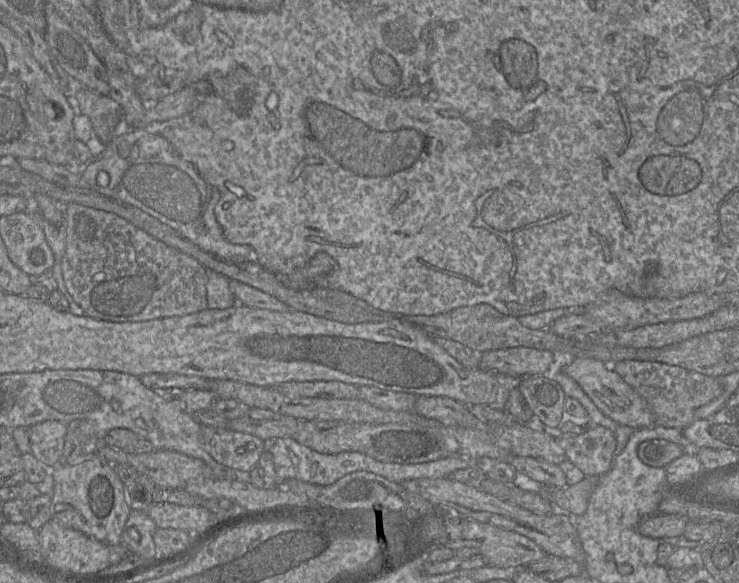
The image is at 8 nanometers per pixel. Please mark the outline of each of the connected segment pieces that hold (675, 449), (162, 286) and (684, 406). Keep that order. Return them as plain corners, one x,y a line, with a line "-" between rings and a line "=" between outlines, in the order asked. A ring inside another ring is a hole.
654,439
639,444
637,456
647,466
665,468
672,461
686,453
686,451
686,449
673,442
=
76,203
63,204
64,221
67,227
66,250
61,262
65,286
74,301
89,317
111,322
141,322
174,316
183,316
207,309
207,278
210,269
207,269
195,258
155,239
144,230
136,227
124,218
110,212
86,207
=
623,360
610,366
648,403
657,426
685,428
694,421
696,409
722,393
720,379
676,365
656,361

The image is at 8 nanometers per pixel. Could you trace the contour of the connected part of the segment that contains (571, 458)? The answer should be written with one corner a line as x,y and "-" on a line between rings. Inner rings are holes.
592,425
580,435
560,435
556,441
564,449
567,466
577,468
585,476
601,477
612,468
616,438
605,427

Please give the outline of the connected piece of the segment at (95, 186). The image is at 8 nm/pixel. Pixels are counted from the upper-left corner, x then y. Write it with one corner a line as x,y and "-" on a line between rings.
145,127
128,129
121,136
114,137
98,158
84,165
79,175
79,187
141,209
215,257
231,262
255,261
255,251
250,246
234,244
225,238
215,216
215,206
220,198
219,191
209,185
191,163
183,160
162,135
151,134

